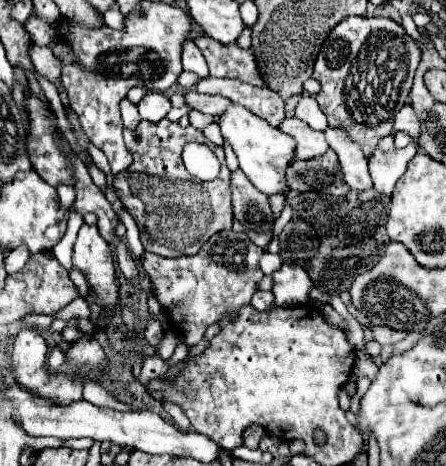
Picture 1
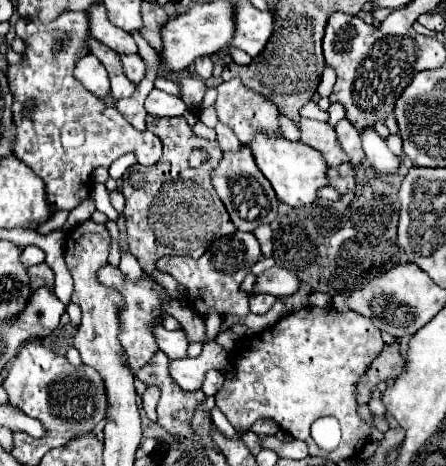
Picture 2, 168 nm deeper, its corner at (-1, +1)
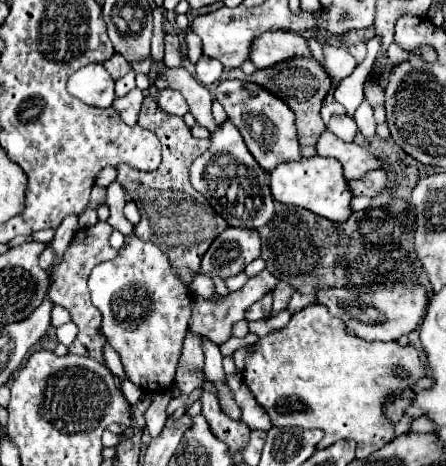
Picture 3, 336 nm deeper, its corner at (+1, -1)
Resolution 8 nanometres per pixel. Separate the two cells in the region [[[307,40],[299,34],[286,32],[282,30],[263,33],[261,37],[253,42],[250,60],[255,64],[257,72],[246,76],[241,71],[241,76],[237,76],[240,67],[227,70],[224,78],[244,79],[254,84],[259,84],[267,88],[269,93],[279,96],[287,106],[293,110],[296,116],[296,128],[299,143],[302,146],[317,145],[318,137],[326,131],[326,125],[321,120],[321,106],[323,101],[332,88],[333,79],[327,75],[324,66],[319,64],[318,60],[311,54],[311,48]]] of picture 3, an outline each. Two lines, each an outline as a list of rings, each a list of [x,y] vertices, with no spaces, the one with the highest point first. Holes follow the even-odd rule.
[[[282,30],[263,33],[253,42],[250,60],[259,70],[286,64],[297,58],[310,57],[311,48],[299,34]]]
[[[314,56],[297,58],[294,61],[289,61],[286,64],[278,65],[266,70],[259,70],[253,75],[246,76],[241,71],[241,76],[237,76],[240,72],[240,67],[233,68],[233,70],[227,70],[224,78],[237,78],[244,79],[254,84],[259,84],[263,88],[267,88],[269,93],[274,93],[279,96],[287,106],[293,110],[296,116],[296,128],[299,143],[302,146],[314,146],[317,145],[318,137],[322,135],[322,132],[326,131],[326,125],[321,120],[321,106],[323,101],[332,88],[333,79],[327,75],[324,66],[319,64],[318,60]]]

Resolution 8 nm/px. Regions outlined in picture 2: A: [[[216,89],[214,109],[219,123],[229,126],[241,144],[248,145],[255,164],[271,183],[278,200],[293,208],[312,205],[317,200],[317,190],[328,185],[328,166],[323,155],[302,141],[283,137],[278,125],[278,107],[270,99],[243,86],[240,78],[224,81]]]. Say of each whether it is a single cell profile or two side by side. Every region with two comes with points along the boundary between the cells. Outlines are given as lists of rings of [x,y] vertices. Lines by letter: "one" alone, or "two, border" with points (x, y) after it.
A: two, border (281, 135), (259, 131), (246, 143)

